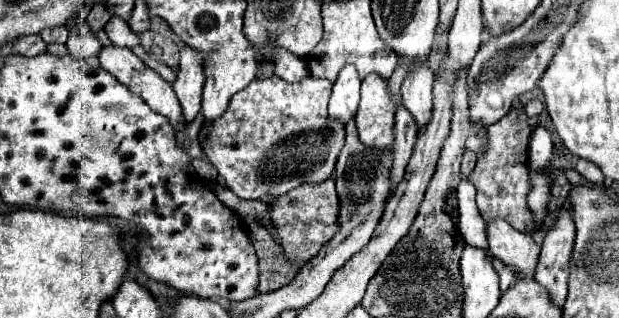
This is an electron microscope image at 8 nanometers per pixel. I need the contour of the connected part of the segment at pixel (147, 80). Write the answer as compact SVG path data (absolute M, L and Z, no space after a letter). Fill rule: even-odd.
M112 45L112 47L104 47L98 59L100 59L102 69L110 71L120 83L128 85L128 89L130 89L136 97L140 97L152 111L164 115L164 117L170 121L170 125L174 127L174 131L182 131L182 129L186 127L186 121L184 121L184 117L182 117L182 107L180 107L180 101L176 99L176 93L172 91L172 85L170 85L168 81L164 81L164 79L162 79L154 69L150 69L144 61L140 61L130 49L122 49L122 47L114 47L114 45Z

